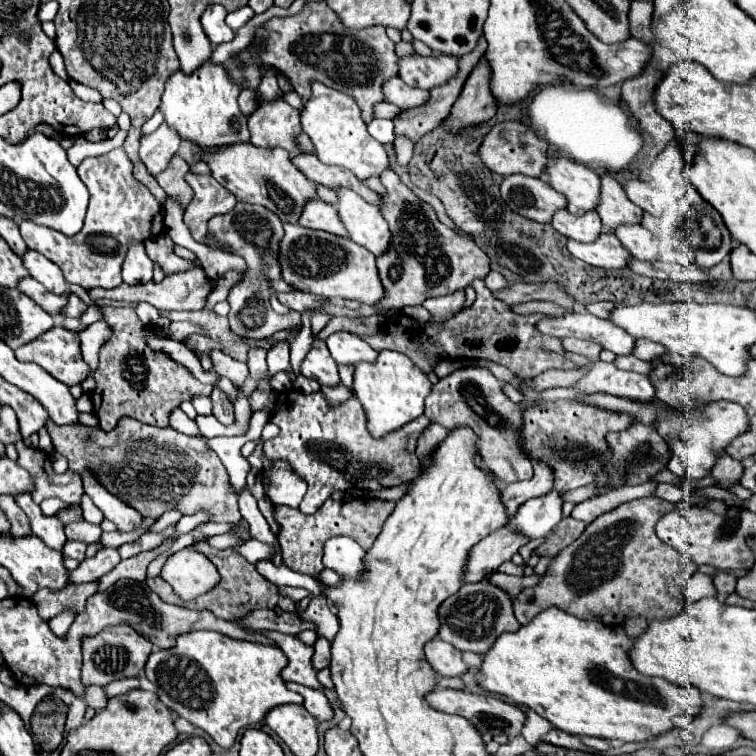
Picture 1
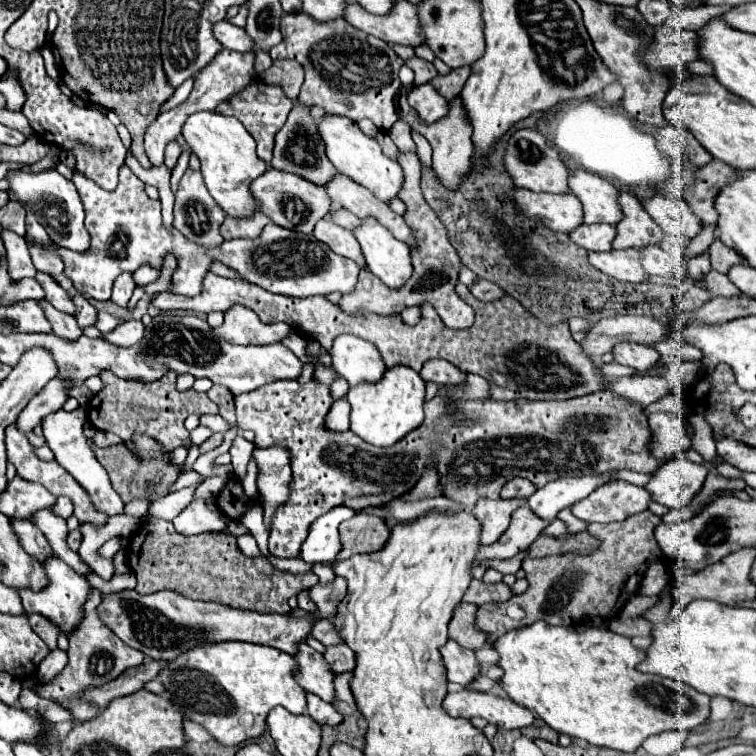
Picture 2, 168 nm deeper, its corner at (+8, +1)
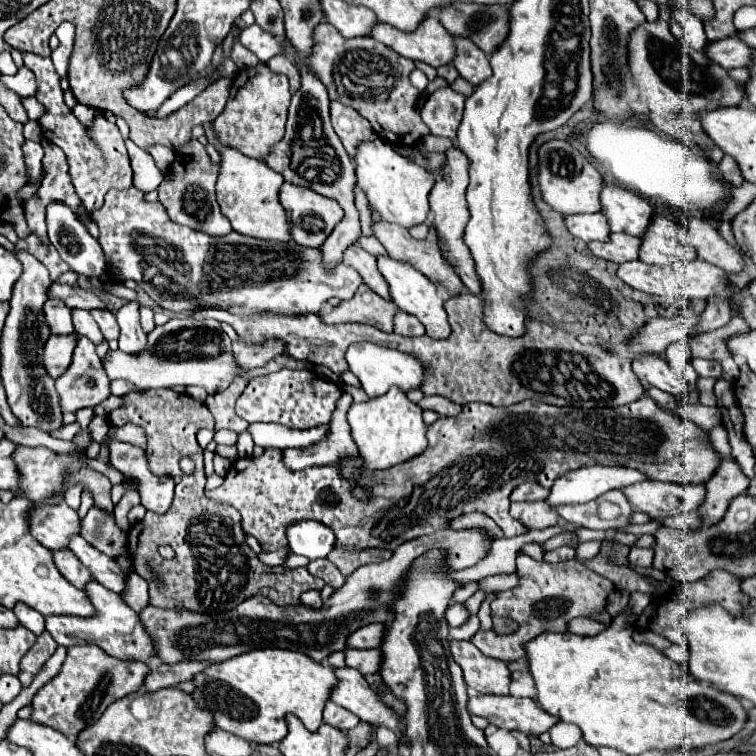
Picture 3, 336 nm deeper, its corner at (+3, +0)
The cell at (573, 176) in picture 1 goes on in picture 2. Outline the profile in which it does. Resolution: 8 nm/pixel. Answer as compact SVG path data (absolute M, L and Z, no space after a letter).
M576 169L570 175L570 191L584 205L584 223L610 223L616 225L624 219L622 207L618 203L620 189L610 181Z

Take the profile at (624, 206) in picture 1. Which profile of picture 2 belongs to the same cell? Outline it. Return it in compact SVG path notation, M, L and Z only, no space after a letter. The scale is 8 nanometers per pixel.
M622 193L620 203L622 211L626 213L626 219L616 227L618 239L614 239L614 249L632 249L632 247L638 249L648 245L658 245L664 233L646 213L642 203L630 193Z

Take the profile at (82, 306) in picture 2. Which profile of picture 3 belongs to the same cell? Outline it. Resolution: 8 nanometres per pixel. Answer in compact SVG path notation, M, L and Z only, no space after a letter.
M93 308L93 310L91 310L91 316L93 316L95 322L99 324L103 336L105 336L107 340L119 338L119 326L117 326L117 320L115 320L115 316L113 316L111 310L107 310L107 308Z

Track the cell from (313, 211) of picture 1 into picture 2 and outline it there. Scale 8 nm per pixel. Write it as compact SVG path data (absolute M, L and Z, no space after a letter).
M322 219L316 223L314 227L314 237L322 243L326 243L334 253L346 257L346 259L352 259L354 263L358 263L360 269L366 269L366 261L364 261L364 255L362 255L362 249L360 249L360 243L356 241L356 237L338 227L332 219Z

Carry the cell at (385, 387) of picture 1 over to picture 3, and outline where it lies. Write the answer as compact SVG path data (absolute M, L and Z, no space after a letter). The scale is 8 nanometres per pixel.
M391 388L379 398L369 398L367 402L353 402L347 412L351 424L353 440L359 448L359 454L365 458L371 470L389 468L403 460L409 460L421 454L427 448L427 426L423 422L423 408L407 398L407 392L401 388Z

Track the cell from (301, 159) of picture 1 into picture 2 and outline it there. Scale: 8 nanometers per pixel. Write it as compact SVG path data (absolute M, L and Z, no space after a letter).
M336 175L326 185L326 191L334 205L348 209L350 213L354 213L360 219L366 219L366 217L376 219L398 241L402 241L410 247L416 247L416 237L410 231L410 227L406 225L406 221L400 215L396 215L386 203L382 203L380 199L374 199L374 195L370 195L370 191L366 191L364 187L360 187L346 175Z

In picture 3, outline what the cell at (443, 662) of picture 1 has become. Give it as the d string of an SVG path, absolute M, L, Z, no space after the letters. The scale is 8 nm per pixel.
M451 640L449 648L469 688L479 694L509 694L511 672L505 662L485 656L467 640Z

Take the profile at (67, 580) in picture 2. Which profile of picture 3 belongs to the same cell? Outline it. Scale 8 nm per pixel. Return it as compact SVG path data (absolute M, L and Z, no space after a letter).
M91 580L83 592L91 600L95 614L89 618L81 616L47 616L45 618L45 628L51 632L55 642L59 646L77 646L77 644L97 644L103 648L107 654L121 658L121 660L143 660L149 662L153 656L153 644L151 638L147 636L143 624L139 622L139 616L135 610L131 610L123 598L107 588L103 588L99 582Z

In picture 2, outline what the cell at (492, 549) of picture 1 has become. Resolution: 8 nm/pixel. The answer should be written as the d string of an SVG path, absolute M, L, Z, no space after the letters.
M528 505L518 507L512 513L510 527L490 547L480 547L478 559L508 559L530 547L548 523L530 511Z

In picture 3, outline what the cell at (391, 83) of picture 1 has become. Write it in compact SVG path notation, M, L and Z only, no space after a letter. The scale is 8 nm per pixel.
M449 86L429 94L423 104L421 118L431 130L431 134L445 136L451 142L455 142L457 140L455 132L463 116L463 102L465 102L465 96L453 92Z

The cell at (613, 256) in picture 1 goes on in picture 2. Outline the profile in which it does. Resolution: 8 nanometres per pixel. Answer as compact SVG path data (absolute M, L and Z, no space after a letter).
M610 251L610 253L588 253L590 263L602 273L628 283L644 283L648 275L642 267L638 251Z

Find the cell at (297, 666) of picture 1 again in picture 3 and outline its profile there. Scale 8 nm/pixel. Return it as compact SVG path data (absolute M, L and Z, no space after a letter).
M347 666L333 668L333 672L337 678L337 688L331 690L329 700L357 714L363 722L391 728L399 740L403 728L401 718L379 700L379 696L369 688L365 678Z

